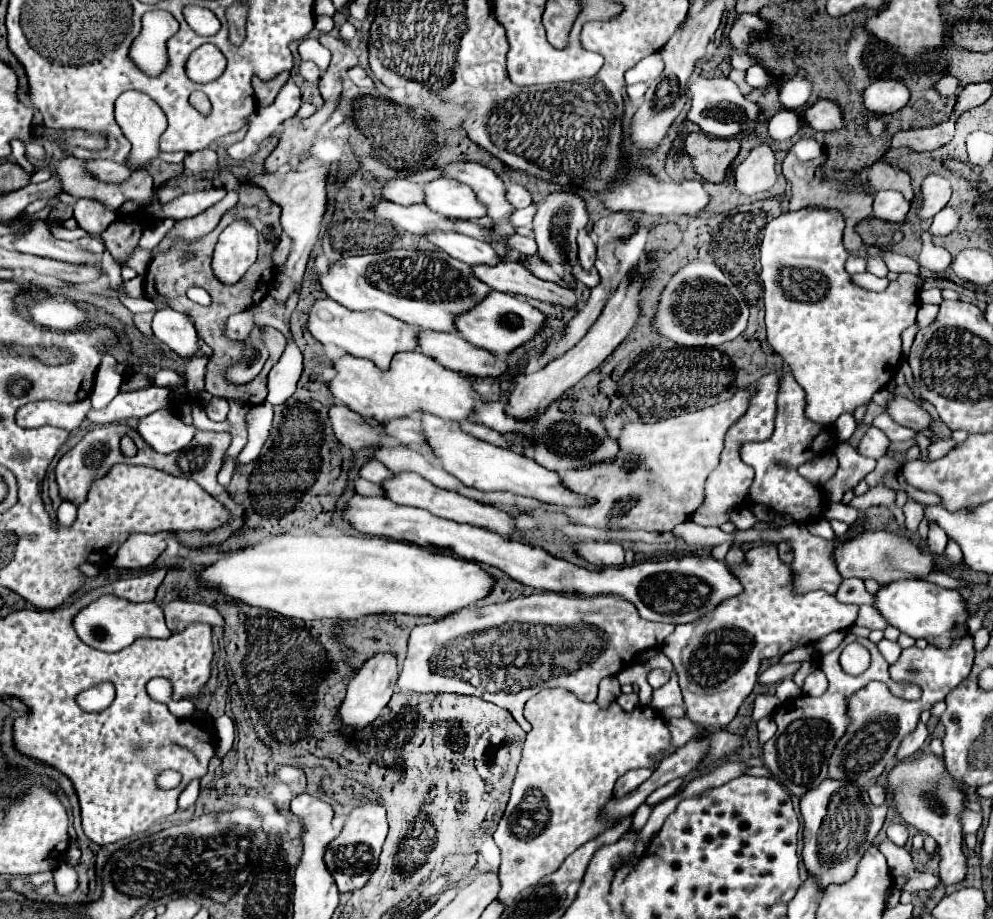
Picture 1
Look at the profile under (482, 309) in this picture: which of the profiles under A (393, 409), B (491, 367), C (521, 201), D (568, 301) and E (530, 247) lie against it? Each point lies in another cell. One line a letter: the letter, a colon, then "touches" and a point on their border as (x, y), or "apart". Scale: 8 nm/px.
A: apart
B: touches (478, 346)
C: apart
D: touches (508, 293)
E: apart

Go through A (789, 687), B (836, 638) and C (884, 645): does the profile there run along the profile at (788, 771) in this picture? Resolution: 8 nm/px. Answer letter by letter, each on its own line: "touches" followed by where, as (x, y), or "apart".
A: touches (793, 698)
B: touches (837, 646)
C: touches (882, 655)

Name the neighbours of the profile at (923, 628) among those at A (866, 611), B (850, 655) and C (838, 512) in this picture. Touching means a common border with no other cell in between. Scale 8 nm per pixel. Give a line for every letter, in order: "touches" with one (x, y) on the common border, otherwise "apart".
A: touches (880, 613)
B: apart
C: apart

